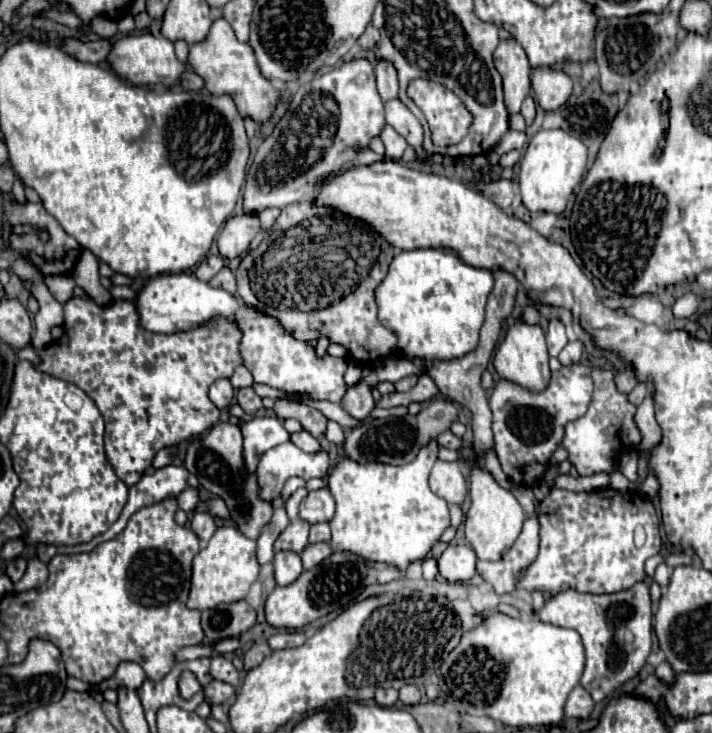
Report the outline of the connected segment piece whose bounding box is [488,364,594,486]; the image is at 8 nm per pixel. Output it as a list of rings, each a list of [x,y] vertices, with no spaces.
[[[574,364],[574,366],[562,366],[558,372],[552,372],[550,384],[546,386],[546,390],[542,392],[532,392],[528,388],[522,388],[510,380],[500,380],[490,396],[490,410],[494,414],[494,422],[492,422],[492,430],[494,430],[494,450],[496,456],[502,464],[502,470],[508,474],[508,478],[516,484],[526,484],[526,486],[534,486],[546,472],[548,462],[552,452],[560,446],[562,434],[564,434],[564,426],[570,420],[578,420],[580,416],[586,414],[590,400],[592,400],[592,378],[590,378],[590,368],[582,366],[582,364]]]

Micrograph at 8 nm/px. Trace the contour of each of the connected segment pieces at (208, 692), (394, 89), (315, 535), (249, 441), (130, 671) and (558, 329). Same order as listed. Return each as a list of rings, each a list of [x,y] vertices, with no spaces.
[[[212,680],[210,684],[202,686],[202,692],[204,692],[204,698],[206,698],[208,704],[224,704],[230,698],[234,698],[236,688],[232,684],[228,684],[228,682]]]
[[[378,60],[374,64],[376,70],[376,84],[382,100],[392,100],[398,96],[398,74],[392,62],[388,60]]]
[[[320,522],[320,524],[310,526],[310,542],[328,542],[328,536],[330,536],[328,522]]]
[[[254,416],[248,422],[242,422],[242,434],[244,434],[244,460],[246,470],[254,472],[260,460],[260,454],[266,450],[286,442],[290,434],[286,432],[280,418],[268,418],[268,416]]]
[[[124,662],[124,664],[120,664],[120,668],[116,670],[116,674],[114,674],[112,678],[104,680],[98,688],[100,688],[100,690],[106,690],[106,686],[108,686],[108,688],[126,686],[126,688],[136,690],[136,688],[140,688],[140,684],[144,682],[144,678],[146,678],[146,674],[144,674],[144,670],[142,670],[140,664],[136,664],[136,662]]]
[[[550,320],[548,324],[548,332],[546,332],[546,340],[548,340],[548,354],[550,356],[558,356],[558,352],[566,346],[568,338],[564,332],[564,324],[560,320]]]

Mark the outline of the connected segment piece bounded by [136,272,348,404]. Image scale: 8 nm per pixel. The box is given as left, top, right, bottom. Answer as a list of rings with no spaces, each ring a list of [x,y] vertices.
[[[182,272],[150,278],[136,300],[136,308],[144,328],[162,334],[186,332],[216,318],[236,322],[242,332],[240,356],[244,366],[252,372],[254,382],[262,382],[292,394],[304,394],[310,400],[330,400],[336,404],[340,404],[348,390],[344,380],[344,372],[348,368],[346,358],[334,358],[330,354],[318,356],[314,346],[304,340],[296,340],[290,332],[286,332],[278,318],[244,304],[240,296],[232,296],[222,288],[212,288],[208,282],[198,280],[194,274]]]

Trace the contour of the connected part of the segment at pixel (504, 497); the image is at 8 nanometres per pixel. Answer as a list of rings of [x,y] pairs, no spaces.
[[[470,466],[470,510],[466,514],[466,540],[472,544],[478,560],[500,560],[518,538],[526,512],[510,490],[504,490],[492,480],[492,474]]]

